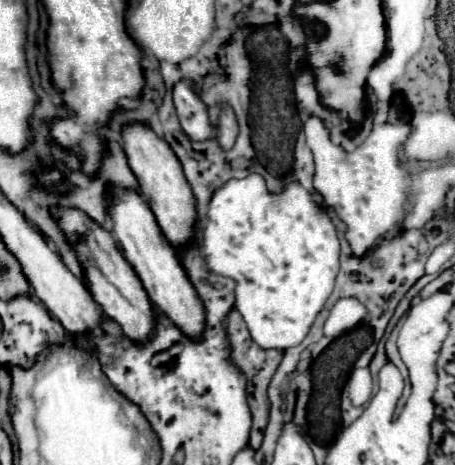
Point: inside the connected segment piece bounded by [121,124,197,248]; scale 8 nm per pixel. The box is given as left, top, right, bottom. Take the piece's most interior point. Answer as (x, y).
(160, 176)

